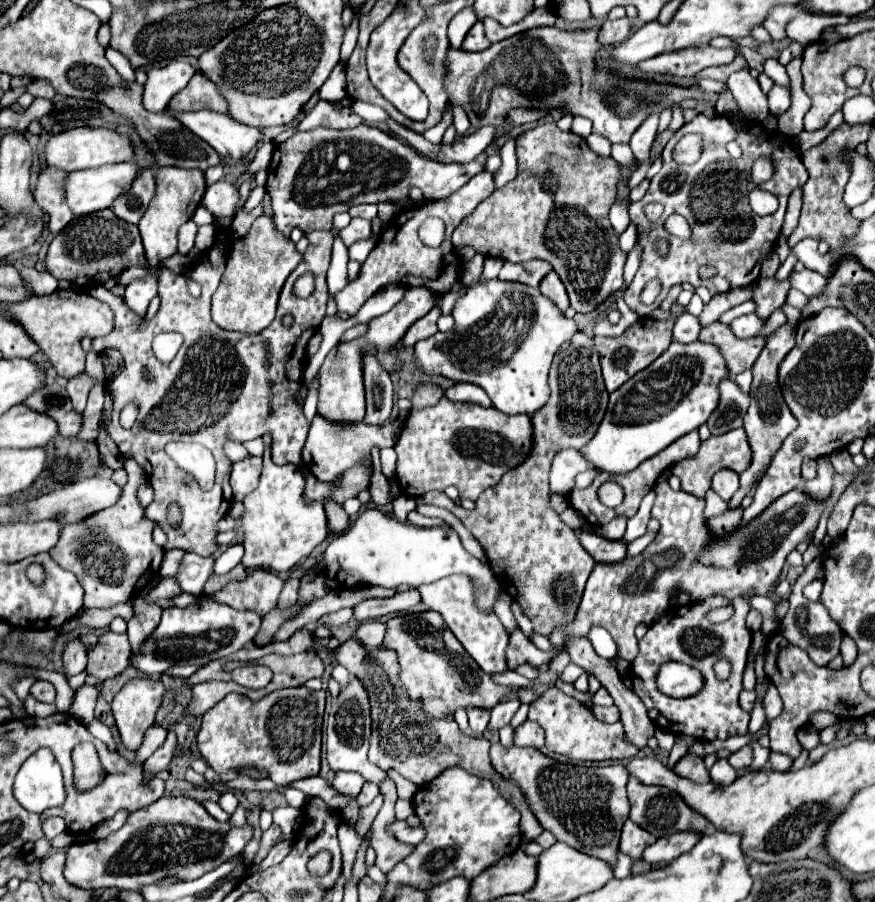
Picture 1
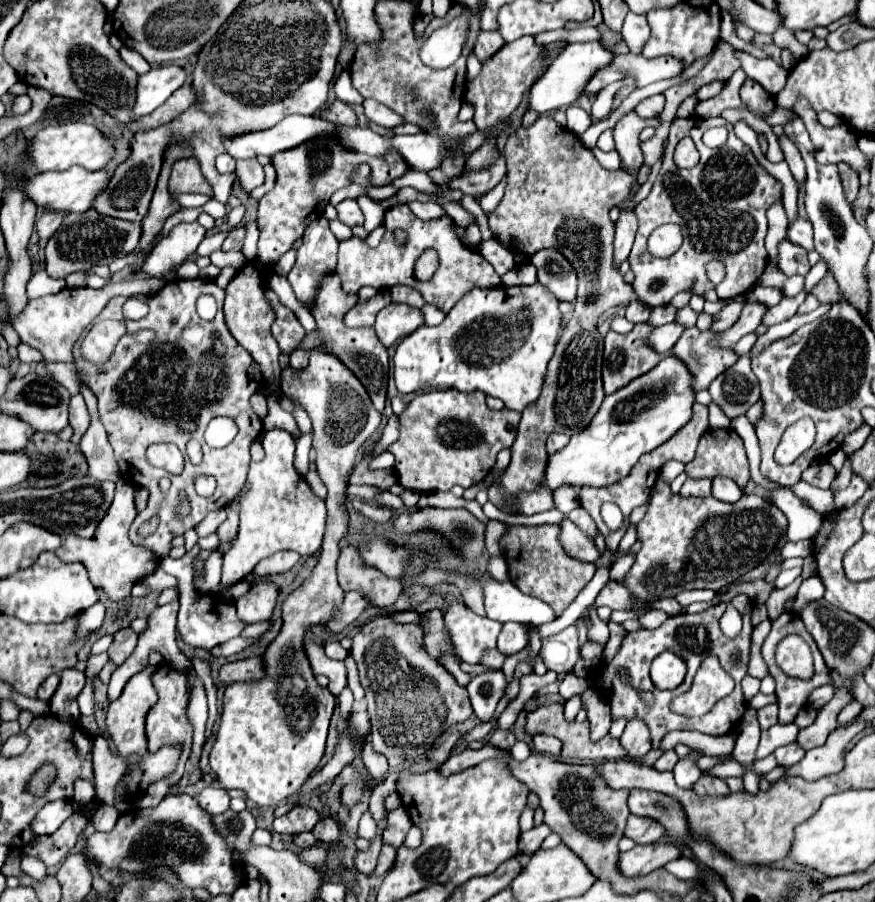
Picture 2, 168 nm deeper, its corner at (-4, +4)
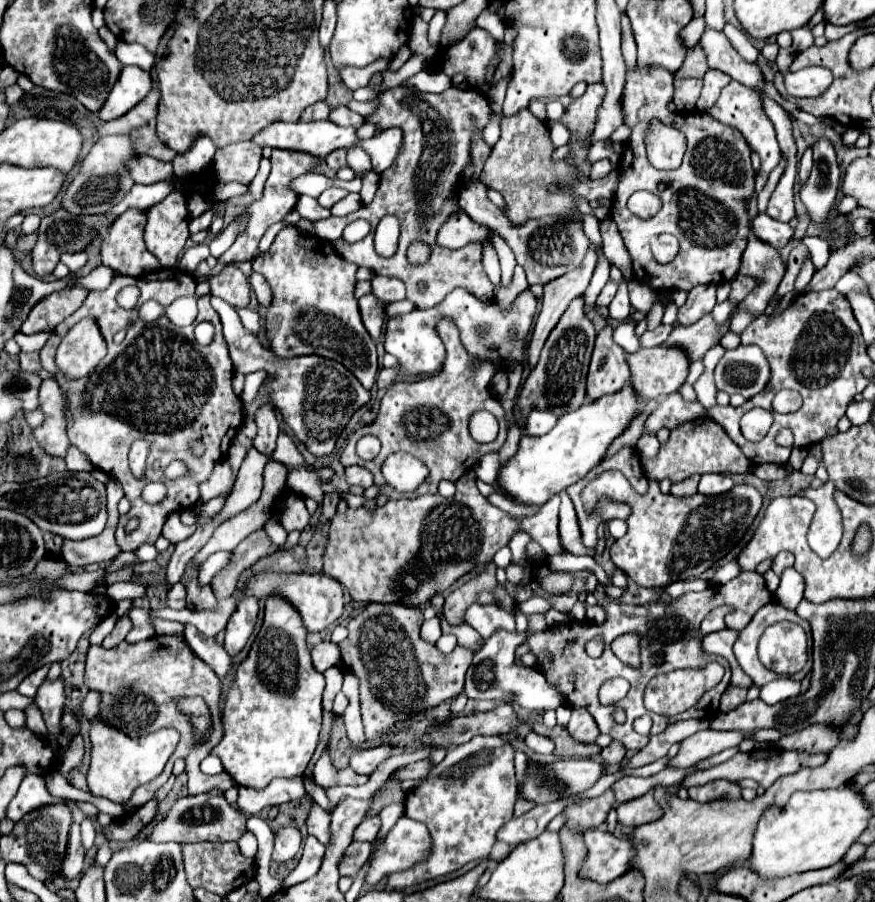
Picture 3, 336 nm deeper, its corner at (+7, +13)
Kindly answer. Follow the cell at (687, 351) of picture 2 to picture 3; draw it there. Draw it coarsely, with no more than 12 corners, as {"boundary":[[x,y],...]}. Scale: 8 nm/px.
{"boundary":[[681,349],[627,355],[631,385],[651,401],[675,393],[689,373]]}

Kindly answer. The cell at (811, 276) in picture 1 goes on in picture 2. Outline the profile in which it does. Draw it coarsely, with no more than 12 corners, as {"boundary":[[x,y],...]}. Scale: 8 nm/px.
{"boundary":[[780,244],[778,264],[786,276],[804,276],[810,270],[806,250]]}

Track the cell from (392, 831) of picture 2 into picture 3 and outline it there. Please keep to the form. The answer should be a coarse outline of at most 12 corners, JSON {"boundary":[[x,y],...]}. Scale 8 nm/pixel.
{"boundary":[[379,817],[363,819],[355,841],[371,841],[381,829]]}

